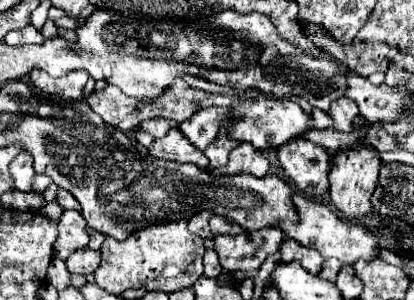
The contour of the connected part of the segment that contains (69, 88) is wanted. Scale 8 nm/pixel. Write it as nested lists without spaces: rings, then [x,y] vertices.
[[[34,69],[30,73],[30,83],[38,89],[42,89],[44,93],[50,93],[54,97],[62,97],[66,101],[78,101],[82,99],[82,89],[86,85],[86,81],[90,79],[90,75],[86,71],[74,71],[70,75],[64,75],[64,77],[50,77],[48,73],[40,71],[40,69]]]

